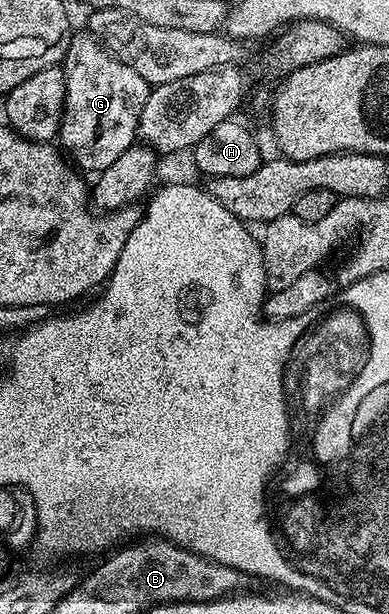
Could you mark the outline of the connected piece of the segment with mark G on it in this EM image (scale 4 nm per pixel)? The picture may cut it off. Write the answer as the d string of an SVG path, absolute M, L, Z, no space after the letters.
M89 31L75 32L71 36L64 58L64 72L66 106L62 112L62 125L58 128L57 140L65 156L79 170L97 175L110 166L119 155L124 155L124 151L128 151L130 145L135 144L138 137L140 111L144 111L144 103L152 87L144 79L140 79L140 75L136 75L132 67L120 63L120 59L113 57Z

